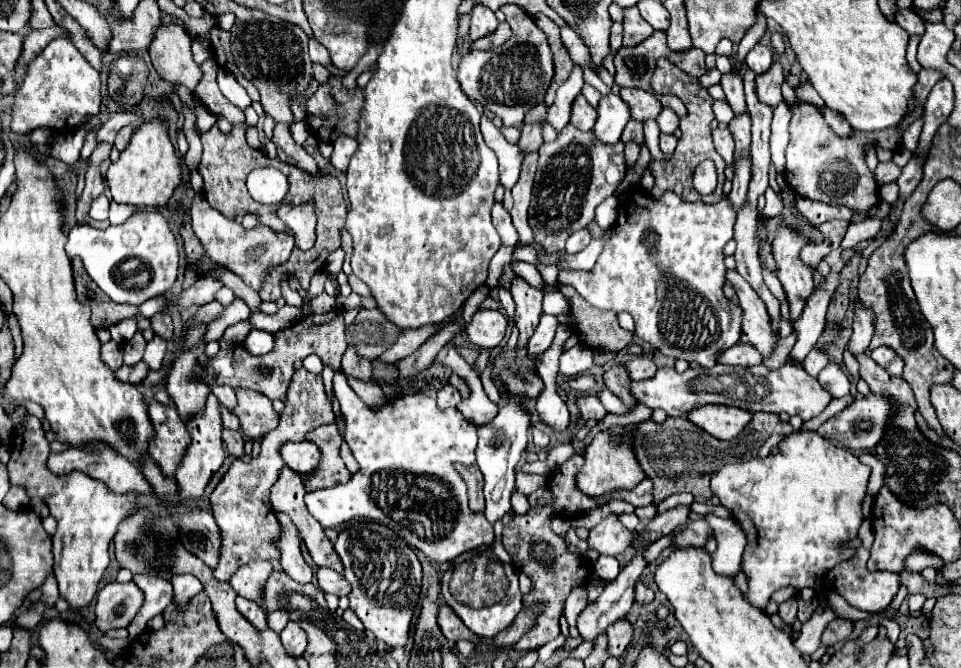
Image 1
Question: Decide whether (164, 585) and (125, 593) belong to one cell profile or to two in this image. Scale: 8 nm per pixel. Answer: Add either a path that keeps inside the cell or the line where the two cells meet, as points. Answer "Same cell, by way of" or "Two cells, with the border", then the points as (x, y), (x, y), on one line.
Two cells, with the border (127, 629), (132, 620), (137, 618), (140, 608), (142, 608), (145, 602), (144, 592), (138, 588), (133, 579)

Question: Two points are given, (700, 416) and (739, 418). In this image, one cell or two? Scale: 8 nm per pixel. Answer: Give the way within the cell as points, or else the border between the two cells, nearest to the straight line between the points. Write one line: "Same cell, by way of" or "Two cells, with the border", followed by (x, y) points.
Same cell, by way of (720, 415)

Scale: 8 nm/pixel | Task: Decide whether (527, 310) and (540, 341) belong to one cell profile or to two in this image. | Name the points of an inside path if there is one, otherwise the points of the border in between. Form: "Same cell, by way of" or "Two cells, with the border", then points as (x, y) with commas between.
Two cells, with the border (526, 348), (543, 313)

